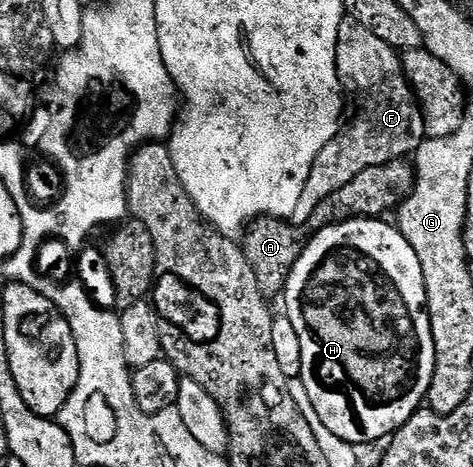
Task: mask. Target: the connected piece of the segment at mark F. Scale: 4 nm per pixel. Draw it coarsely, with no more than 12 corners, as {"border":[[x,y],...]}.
{"border":[[349,16],[339,87],[358,115],[324,144],[292,221],[360,172],[409,159],[426,119],[403,55]]}

